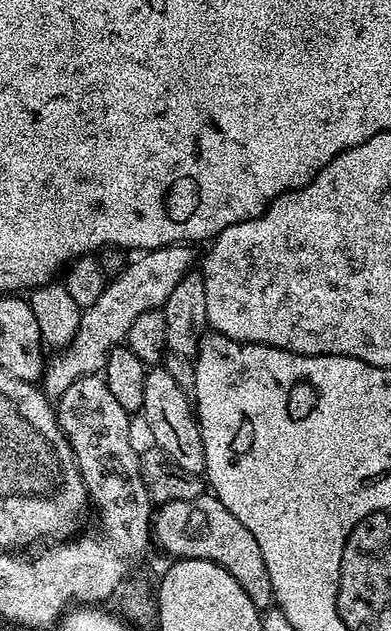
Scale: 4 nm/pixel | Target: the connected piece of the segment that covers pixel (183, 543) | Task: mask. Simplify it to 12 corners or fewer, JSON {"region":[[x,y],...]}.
{"region":[[205,493],[154,511],[176,559],[230,573],[257,610],[273,604],[254,533]]}

